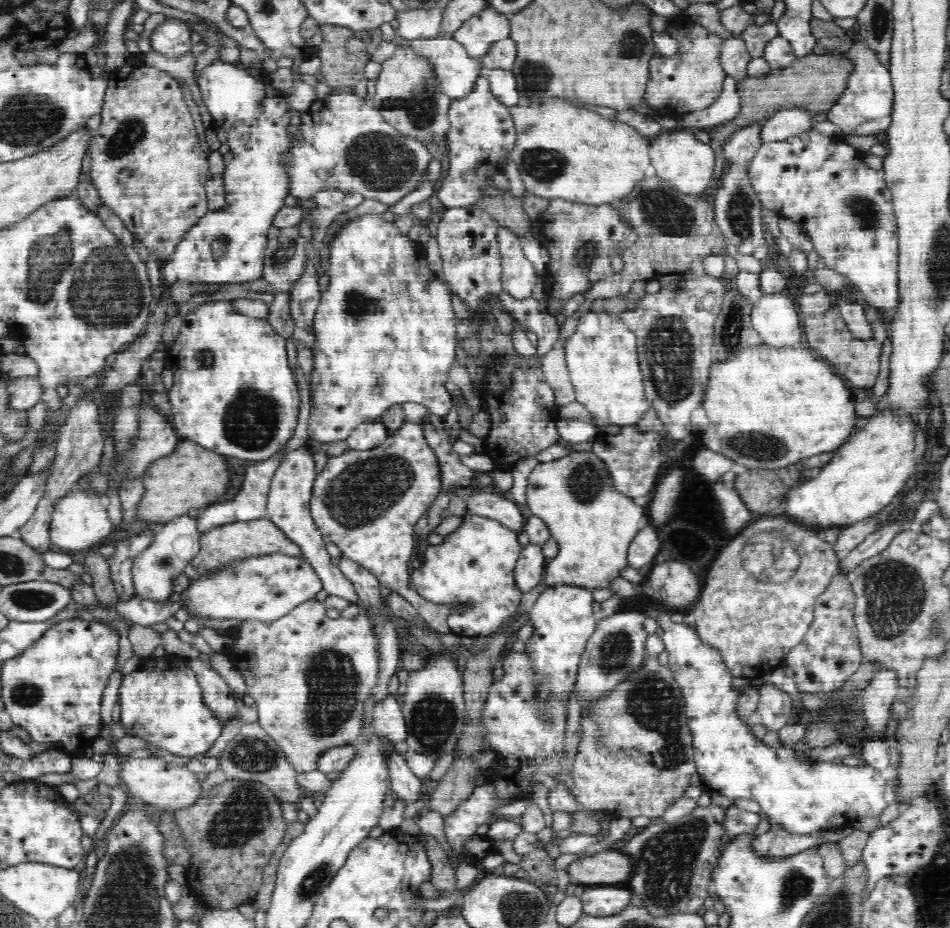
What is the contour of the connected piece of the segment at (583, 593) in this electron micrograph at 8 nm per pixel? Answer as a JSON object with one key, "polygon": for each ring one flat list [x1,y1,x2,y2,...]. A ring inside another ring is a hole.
{"polygon":[[558,584,546,588,532,606,528,619,532,622,534,630,528,643,525,644,525,651,535,670,533,699,539,708,550,700,567,702,570,698,582,660,582,652,599,619,596,612,592,591,571,584]]}

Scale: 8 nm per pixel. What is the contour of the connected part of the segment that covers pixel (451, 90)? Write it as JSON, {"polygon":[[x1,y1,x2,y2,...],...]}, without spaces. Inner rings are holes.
{"polygon":[[451,36,447,38,424,38,416,41,406,41,404,38,396,37,393,42,396,46,407,44,408,47,415,48,416,52,424,56,424,59,428,59,428,63,432,64,432,68,435,68,436,77,440,81,440,89,454,100,466,96,474,90,474,82,476,82,476,78,480,76,484,69,481,61,472,58,467,53,464,45,454,40]]}

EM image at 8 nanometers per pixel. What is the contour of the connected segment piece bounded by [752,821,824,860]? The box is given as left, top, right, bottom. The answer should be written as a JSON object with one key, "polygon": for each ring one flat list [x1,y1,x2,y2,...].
{"polygon":[[770,821,770,826,768,832,757,836,756,840,752,842,752,849,761,858,784,859,824,844,824,841,816,834,818,830,806,835,794,835,786,833,784,829,780,828,780,825,772,824,772,821]]}

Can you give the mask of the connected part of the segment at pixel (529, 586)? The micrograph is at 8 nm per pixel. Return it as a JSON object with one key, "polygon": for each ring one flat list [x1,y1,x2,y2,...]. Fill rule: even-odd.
{"polygon":[[530,542,522,548,515,568,516,585,520,591,532,592,533,588,542,580,547,562,540,545]]}

